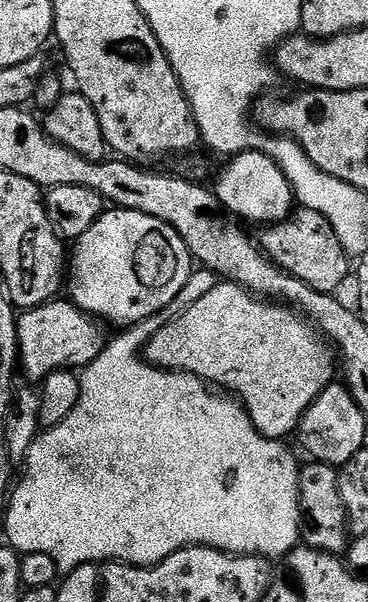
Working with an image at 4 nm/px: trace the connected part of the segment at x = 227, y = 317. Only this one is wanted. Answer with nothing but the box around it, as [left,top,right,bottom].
[143,280,335,440]

